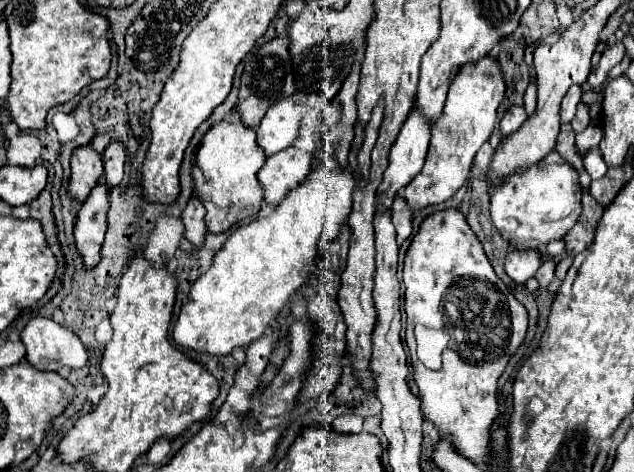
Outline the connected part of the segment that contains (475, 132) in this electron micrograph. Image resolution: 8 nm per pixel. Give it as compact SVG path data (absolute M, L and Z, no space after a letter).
M487 56L485 60L481 60L477 64L463 66L457 72L457 78L453 78L451 86L449 86L445 108L441 112L441 118L435 122L435 130L431 134L431 144L429 144L425 166L413 178L413 182L409 182L409 186L405 186L405 190L403 190L407 204L403 202L401 194L397 194L397 198L393 198L391 214L393 214L393 224L397 228L399 244L403 244L403 240L407 240L411 236L413 210L409 210L409 206L425 208L429 204L441 204L441 202L449 200L465 184L471 164L473 164L473 156L483 146L483 142L489 140L489 136L493 132L493 126L497 120L497 108L505 96L505 78L503 78L503 70L501 70L497 58Z

